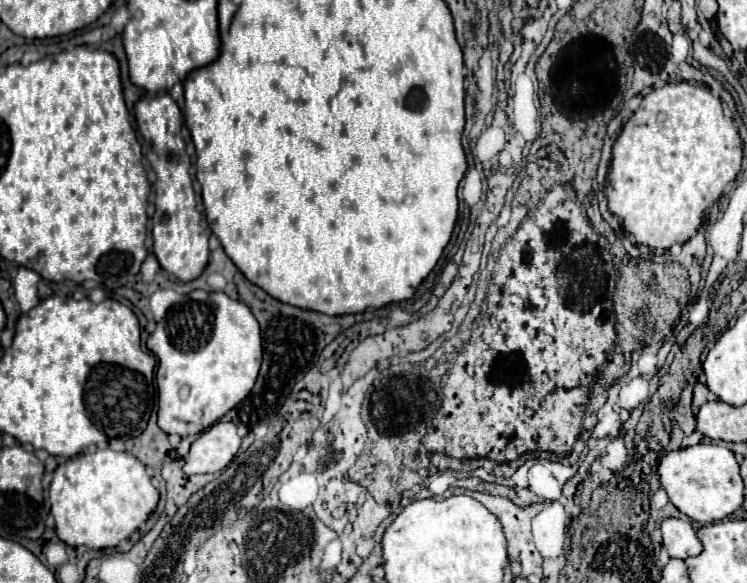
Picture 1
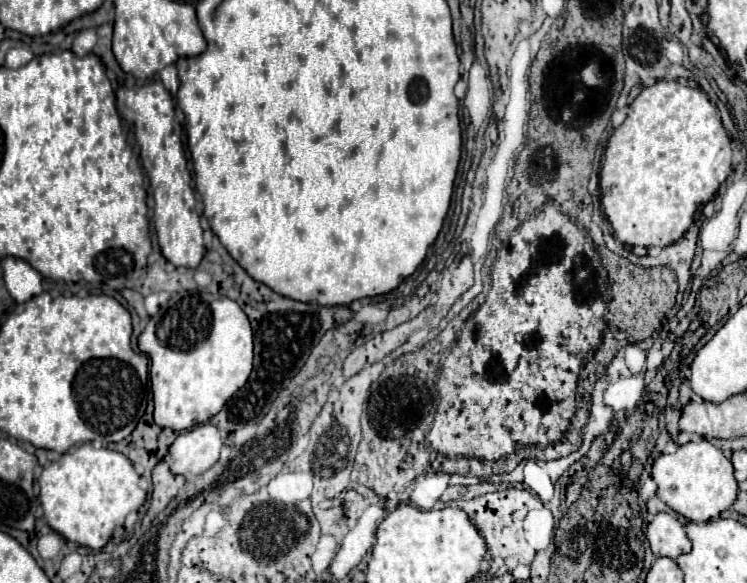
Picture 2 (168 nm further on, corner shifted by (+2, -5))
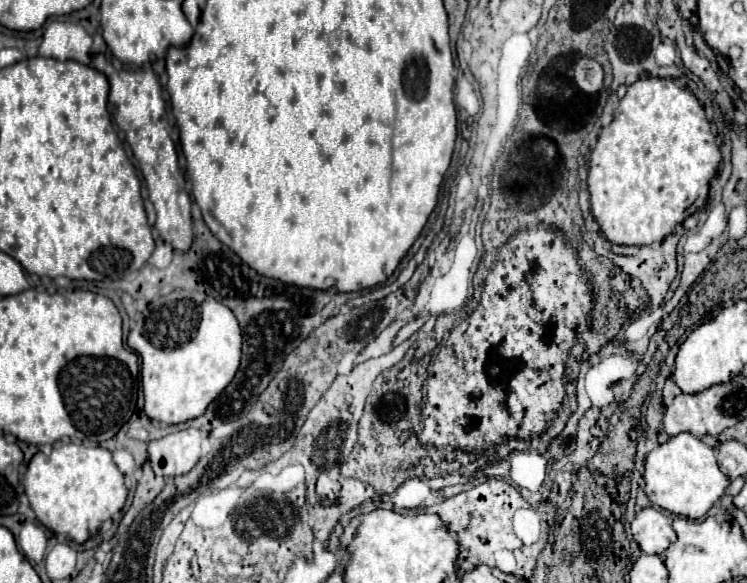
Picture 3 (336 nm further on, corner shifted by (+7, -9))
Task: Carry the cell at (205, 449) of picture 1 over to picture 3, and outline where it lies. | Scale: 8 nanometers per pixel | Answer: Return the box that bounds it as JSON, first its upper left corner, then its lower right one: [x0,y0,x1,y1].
[148,428,202,476]

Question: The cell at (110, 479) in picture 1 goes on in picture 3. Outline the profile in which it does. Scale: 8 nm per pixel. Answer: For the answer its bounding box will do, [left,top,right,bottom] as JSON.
[24,444,128,544]

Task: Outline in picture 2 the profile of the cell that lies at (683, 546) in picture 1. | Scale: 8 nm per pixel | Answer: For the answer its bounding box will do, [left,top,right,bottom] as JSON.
[645,512,691,558]

